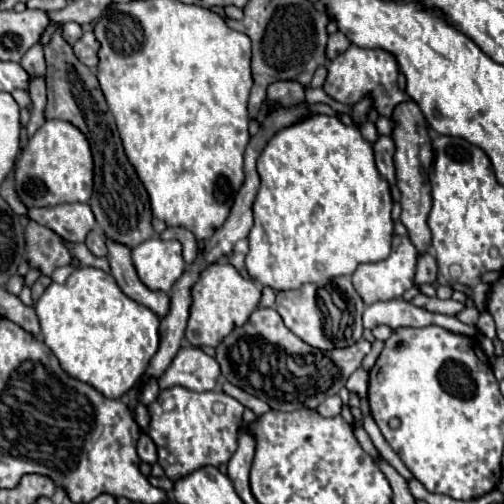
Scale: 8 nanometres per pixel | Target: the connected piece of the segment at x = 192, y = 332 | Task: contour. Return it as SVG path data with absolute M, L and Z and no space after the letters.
M225 261L209 265L193 287L193 305L185 329L185 339L195 347L219 345L219 341L223 341L223 337L227 337L227 333L231 333L235 325L247 323L247 317L251 317L251 313L259 307L259 301L261 287L251 279L243 279L233 265Z

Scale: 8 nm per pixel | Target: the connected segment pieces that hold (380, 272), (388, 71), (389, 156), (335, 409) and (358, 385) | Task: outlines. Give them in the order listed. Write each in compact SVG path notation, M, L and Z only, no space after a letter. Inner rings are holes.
M393 235L391 255L387 259L383 259L383 261L377 261L377 263L359 265L351 279L353 279L353 285L355 285L357 293L365 301L365 305L371 305L371 303L377 303L377 301L399 299L415 283L415 263L417 263L417 249L409 241L409 237Z
M351 45L345 53L341 53L337 59L333 59L327 65L327 79L323 91L347 107L353 107L359 101L363 101L365 95L371 95L373 109L391 111L397 105L397 101L409 99L397 85L397 73L399 65L391 53L381 49L361 49L357 45Z
M379 135L377 141L373 143L373 151L375 151L375 163L377 163L379 175L393 185L395 183L395 167L393 167L395 145L393 145L391 137Z
M339 395L327 397L327 401L323 401L315 411L321 417L335 417L335 415L339 415L341 413L341 397Z
M357 369L349 381L347 381L347 391L349 393L357 393L359 399L365 399L367 397L367 371L365 369Z

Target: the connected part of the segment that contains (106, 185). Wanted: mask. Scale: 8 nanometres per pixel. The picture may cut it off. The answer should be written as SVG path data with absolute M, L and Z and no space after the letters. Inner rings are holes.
M57 31L51 37L49 45L45 47L45 61L47 65L53 65L53 75L51 75L53 97L45 109L45 115L47 119L63 119L73 123L77 129L81 129L81 133L89 141L93 165L95 165L95 187L89 201L101 231L109 239L129 247L141 245L143 241L155 237L157 233L153 229L153 211L151 211L149 195L123 151L123 143L117 133L115 119L103 99L95 73L73 55L71 45L63 41L61 31Z

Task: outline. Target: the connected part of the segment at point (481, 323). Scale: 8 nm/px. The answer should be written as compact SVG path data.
M483 311L481 314L476 327L479 331L482 331L485 336L493 340L496 337L495 322L487 311Z

